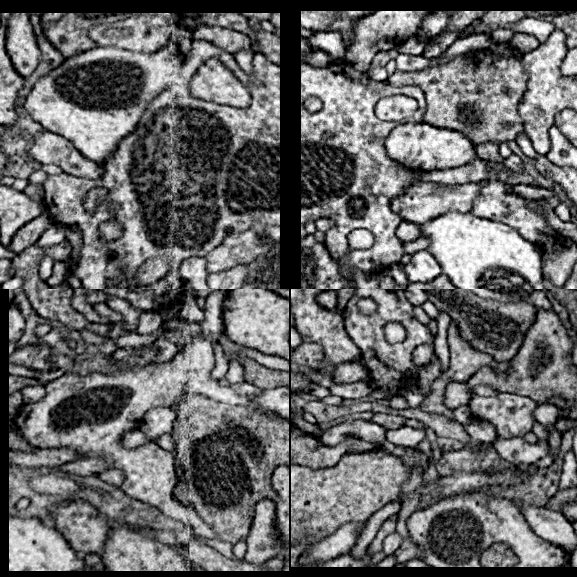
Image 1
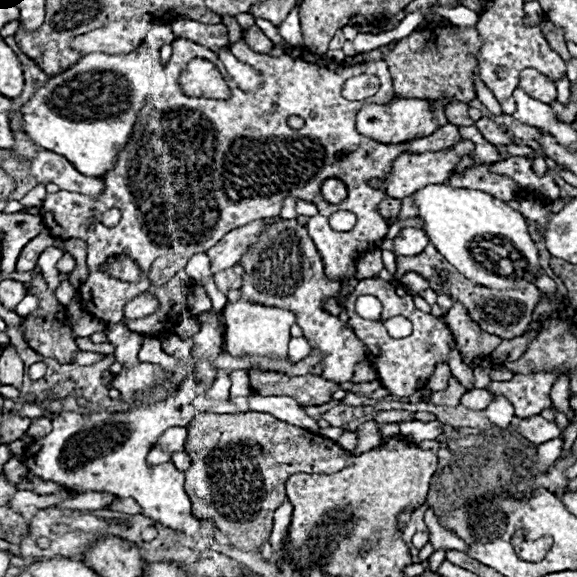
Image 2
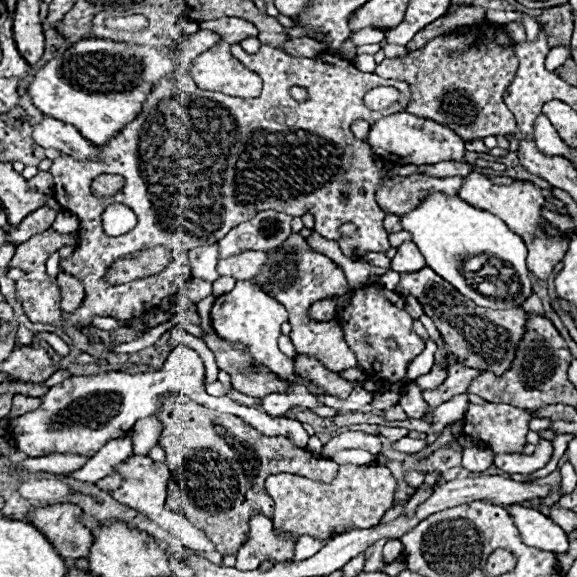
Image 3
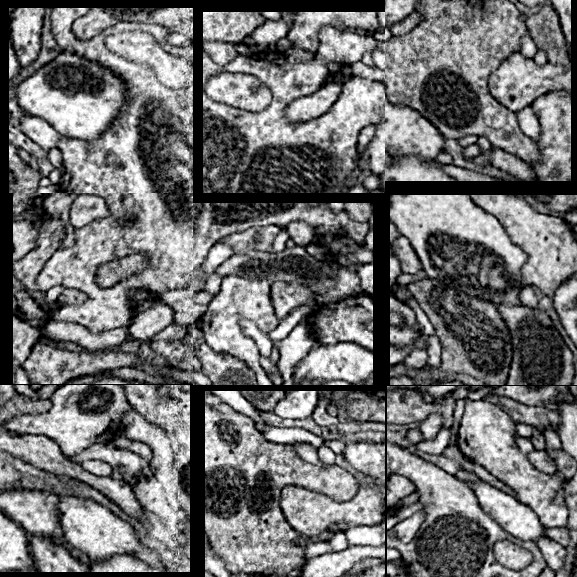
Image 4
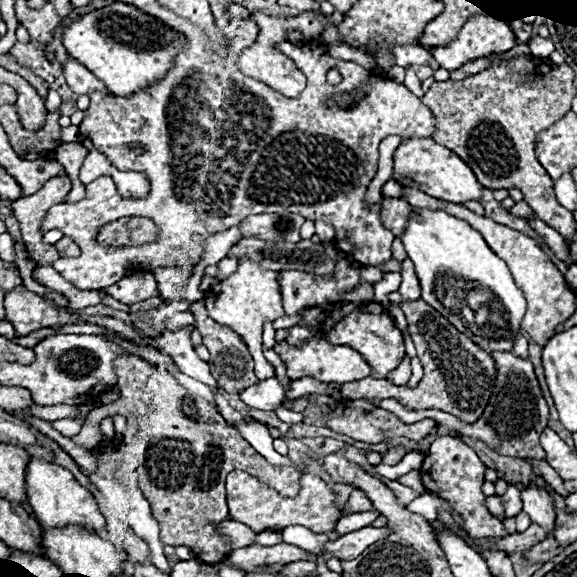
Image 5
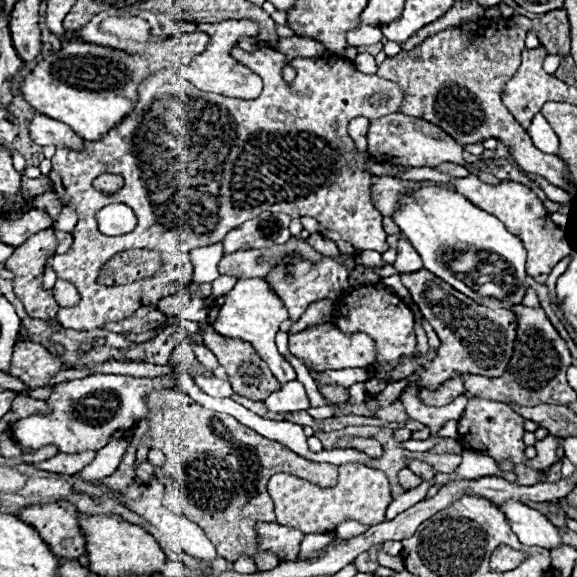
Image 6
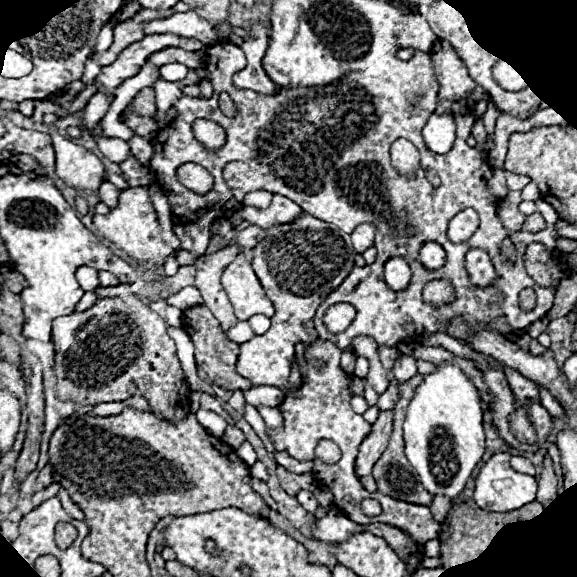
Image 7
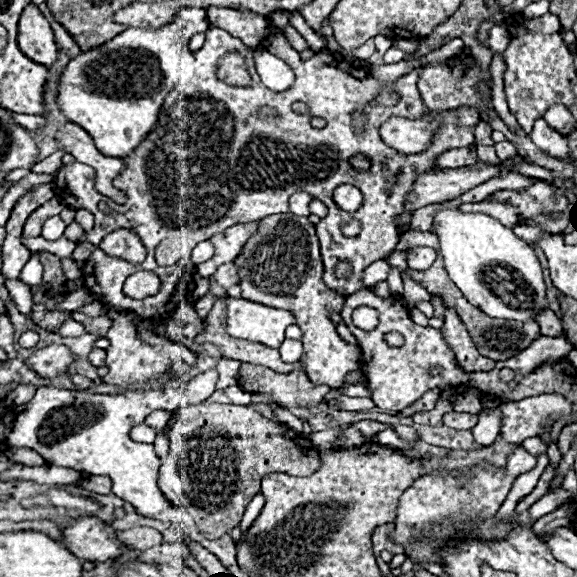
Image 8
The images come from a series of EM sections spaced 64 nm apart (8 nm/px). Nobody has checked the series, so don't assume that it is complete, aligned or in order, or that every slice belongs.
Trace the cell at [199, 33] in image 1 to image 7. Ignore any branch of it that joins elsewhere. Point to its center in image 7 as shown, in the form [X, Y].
[459, 94]

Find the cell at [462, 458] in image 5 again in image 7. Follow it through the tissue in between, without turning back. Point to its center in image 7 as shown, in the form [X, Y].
[370, 558]

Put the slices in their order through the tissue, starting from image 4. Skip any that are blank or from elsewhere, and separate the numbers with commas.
4, 5, 6, 3, 1, 2, 8, 7

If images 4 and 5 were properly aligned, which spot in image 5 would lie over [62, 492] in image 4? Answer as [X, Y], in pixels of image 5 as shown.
[25, 446]

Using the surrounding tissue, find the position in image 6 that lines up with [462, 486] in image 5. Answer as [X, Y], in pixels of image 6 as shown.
[500, 444]

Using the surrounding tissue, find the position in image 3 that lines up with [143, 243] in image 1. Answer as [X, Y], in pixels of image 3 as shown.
[152, 231]

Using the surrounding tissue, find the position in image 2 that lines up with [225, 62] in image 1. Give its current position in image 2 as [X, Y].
[204, 59]

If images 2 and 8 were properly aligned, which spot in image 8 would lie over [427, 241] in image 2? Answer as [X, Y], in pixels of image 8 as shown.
[432, 259]

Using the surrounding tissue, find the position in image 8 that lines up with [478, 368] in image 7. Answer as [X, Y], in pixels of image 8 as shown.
[476, 203]

